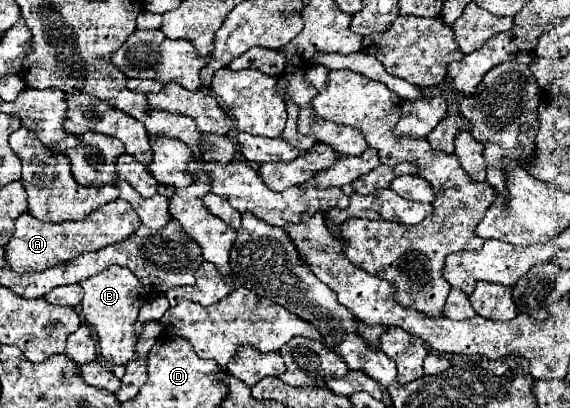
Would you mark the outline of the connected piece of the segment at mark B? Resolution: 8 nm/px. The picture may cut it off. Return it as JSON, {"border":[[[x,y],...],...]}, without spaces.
{"border":[[[110,266],[100,274],[82,280],[80,286],[86,292],[80,302],[82,316],[92,326],[92,330],[96,330],[100,354],[112,364],[126,364],[134,360],[136,358],[134,346],[138,340],[134,332],[134,322],[138,318],[138,310],[146,302],[144,288],[138,282],[138,278],[122,266]]]}

